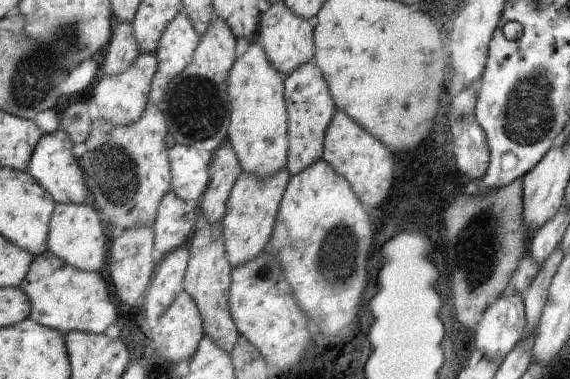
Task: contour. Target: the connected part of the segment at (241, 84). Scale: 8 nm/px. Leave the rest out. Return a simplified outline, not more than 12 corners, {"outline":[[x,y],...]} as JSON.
{"outline":[[258,36],[229,73],[228,140],[243,170],[288,163],[284,76]]}

